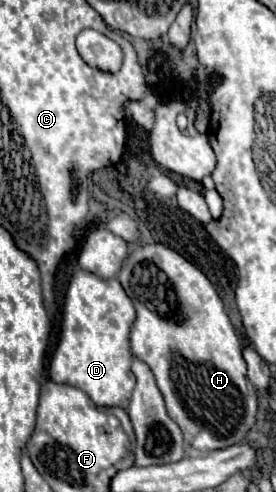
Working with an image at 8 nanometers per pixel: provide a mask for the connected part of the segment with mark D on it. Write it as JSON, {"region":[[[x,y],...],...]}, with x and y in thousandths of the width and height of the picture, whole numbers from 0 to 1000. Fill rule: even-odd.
{"region":[[[275,549],[239,589],[225,679],[181,732],[181,768],[297,793],[348,825],[464,829],[493,780],[493,764],[471,752],[471,667],[486,650],[486,618],[420,565],[362,569],[326,553]]]}

